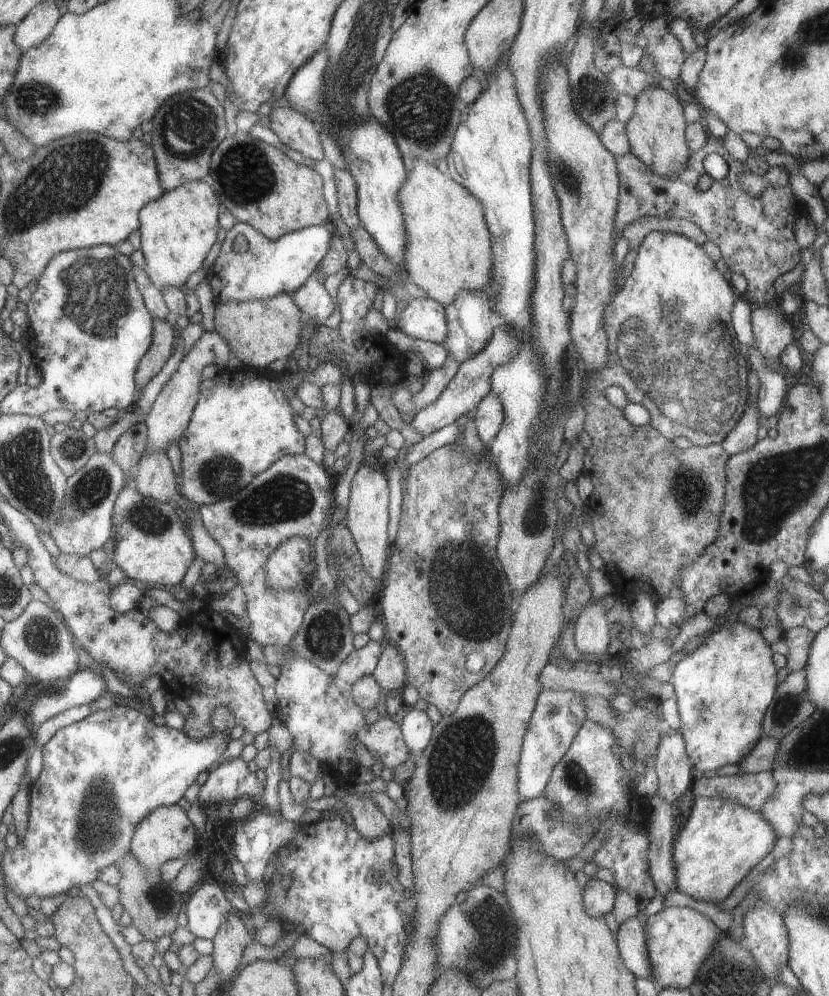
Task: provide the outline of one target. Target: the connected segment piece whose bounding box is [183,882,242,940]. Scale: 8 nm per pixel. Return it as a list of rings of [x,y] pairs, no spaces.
[[[215,882],[199,883],[185,903],[186,929],[195,938],[212,940],[227,914],[235,914],[241,919],[242,912],[227,902],[221,888]]]

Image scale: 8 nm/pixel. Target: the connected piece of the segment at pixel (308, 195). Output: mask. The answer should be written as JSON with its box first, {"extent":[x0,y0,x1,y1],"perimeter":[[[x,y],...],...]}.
{"extent":[206,131,329,240],"perimeter":[[[235,131],[212,150],[206,183],[235,222],[249,224],[269,240],[311,225],[329,225],[321,176],[310,164],[296,164],[272,145]]]}

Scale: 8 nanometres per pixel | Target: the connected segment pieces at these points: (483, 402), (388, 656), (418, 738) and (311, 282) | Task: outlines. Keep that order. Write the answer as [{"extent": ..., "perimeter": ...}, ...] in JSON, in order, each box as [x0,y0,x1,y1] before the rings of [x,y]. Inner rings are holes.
[{"extent":[474,390,503,445],"perimeter":[[[493,390],[479,400],[475,408],[474,424],[477,436],[484,445],[488,445],[499,432],[503,424],[503,408],[499,396],[495,396]]]},{"extent":[371,642,406,693],"perimeter":[[[388,642],[384,643],[371,676],[380,688],[388,693],[398,692],[404,687],[406,683],[405,665],[396,647]]]},{"extent":[399,708,433,752],"perimeter":[[[406,708],[406,713],[401,718],[399,725],[403,742],[409,749],[409,752],[420,752],[427,746],[431,738],[433,723],[425,711],[419,711],[412,708]]]},{"extent":[293,274,335,320],"perimeter":[[[314,274],[293,292],[293,304],[302,312],[306,318],[315,317],[318,320],[331,316],[335,304],[327,290],[315,278]]]}]

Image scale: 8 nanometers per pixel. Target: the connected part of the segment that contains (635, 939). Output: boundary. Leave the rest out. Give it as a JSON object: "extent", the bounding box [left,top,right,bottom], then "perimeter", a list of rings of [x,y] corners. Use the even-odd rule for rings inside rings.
{"extent":[615,916,653,979],"perimeter":[[[637,916],[619,923],[615,935],[616,945],[625,968],[633,974],[635,979],[638,976],[647,979],[653,976],[651,964],[647,960],[644,938],[645,931]]]}

